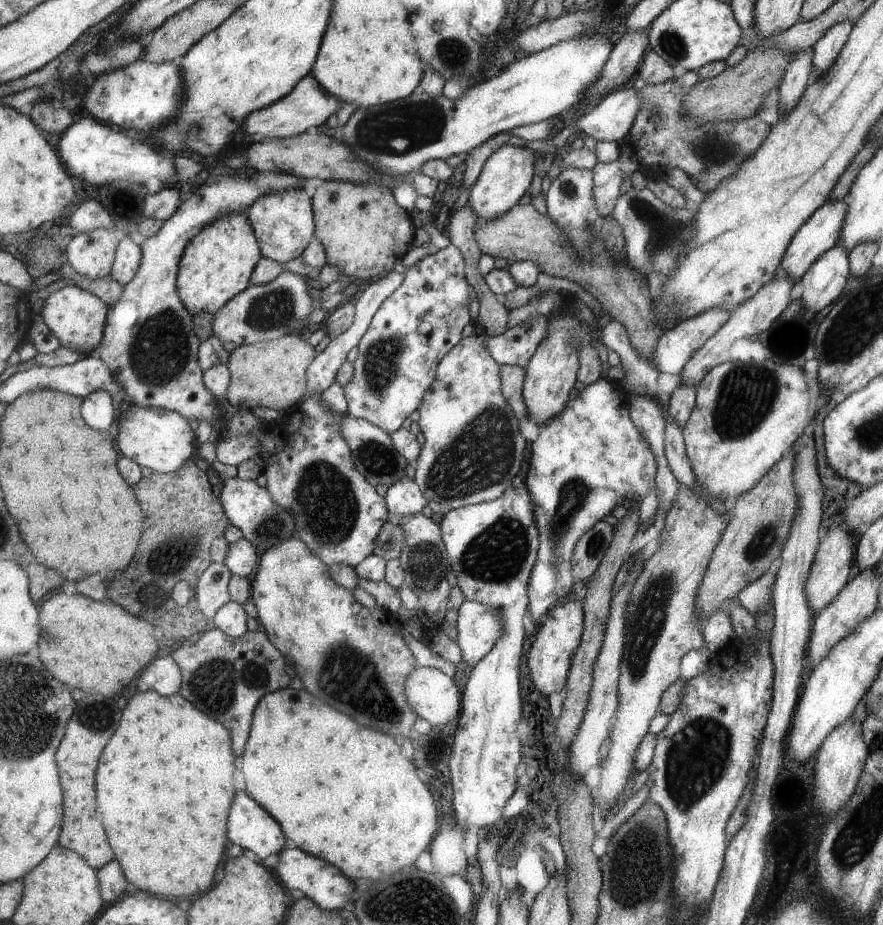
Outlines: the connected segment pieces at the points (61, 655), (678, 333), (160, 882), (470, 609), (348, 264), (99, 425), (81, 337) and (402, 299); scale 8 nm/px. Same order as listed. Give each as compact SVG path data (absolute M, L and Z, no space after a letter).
M57 590L43 600L40 606L42 619L42 638L37 646L42 661L63 680L65 684L73 688L83 688L85 692L101 693L105 696L117 696L127 684L137 676L137 672L155 656L157 640L153 638L153 625L140 619L131 613L127 614L125 608L117 606L113 600L101 600L95 602L93 598L87 598L83 594L65 594Z
M712 306L703 309L695 316L681 319L677 322L677 326L663 330L654 351L652 352L651 364L657 372L667 372L667 374L675 374L680 372L682 366L691 358L691 355L727 322L730 317L730 311L727 309Z
M154 690L139 692L136 691L127 701L123 711L122 722L118 731L113 738L107 743L107 752L103 752L103 764L101 759L99 763L99 810L103 812L103 824L107 824L107 834L111 836L111 846L115 848L115 854L125 870L127 882L133 884L137 891L148 892L149 895L164 896L168 899L180 898L183 896L195 896L199 892L205 892L211 882L213 882L213 874L215 868L223 856L225 844L227 844L227 810L233 802L233 784L231 784L231 776L233 776L233 760L235 760L235 752L231 748L231 736L227 727L224 727L219 721L207 716L206 713L195 708L190 701L185 700L178 692L167 696L161 696Z
M464 600L457 609L456 615L456 632L455 642L460 648L462 662L471 665L478 663L494 647L494 644L502 636L503 621L498 612L489 605Z
M322 181L315 182L311 189L311 200L314 200L315 239L323 245L326 264L336 266L341 274L353 278L381 278L392 270L391 266L399 262L399 258L412 246L413 226L409 214L397 206L394 196L385 185L371 181Z
M107 389L94 390L84 398L82 404L83 418L93 428L107 431L115 422L115 409L118 406L113 395Z
M73 284L51 293L43 304L40 319L60 338L60 344L83 355L96 354L104 339L110 307L95 293Z
M454 245L432 252L417 260L403 274L401 284L393 291L373 314L367 330L359 339L357 356L352 362L352 377L343 387L346 400L345 414L366 420L378 426L388 435L401 426L417 409L423 393L435 376L438 362L447 351L461 339L461 328L469 322L469 284L463 276L463 258Z

